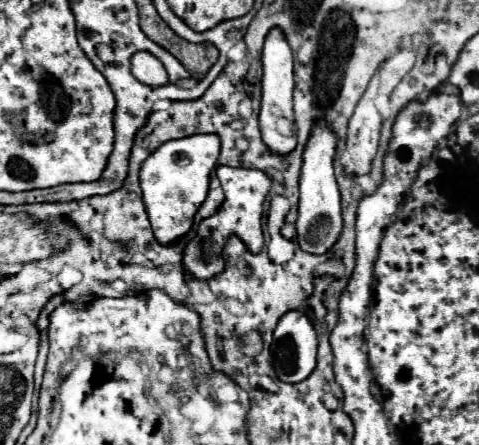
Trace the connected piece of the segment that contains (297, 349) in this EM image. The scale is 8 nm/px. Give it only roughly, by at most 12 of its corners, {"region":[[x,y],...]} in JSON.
{"region":[[301,310],[275,326],[271,362],[279,380],[315,370],[317,332]]}

